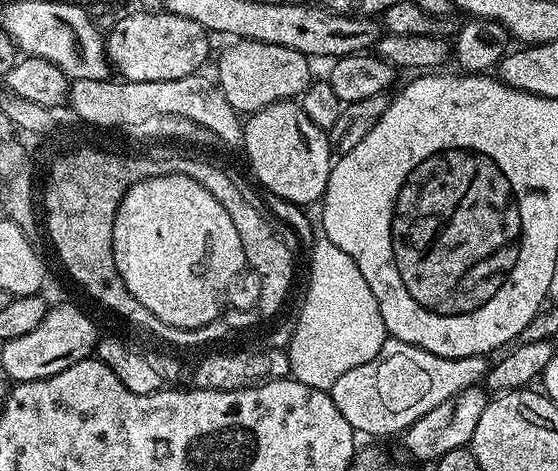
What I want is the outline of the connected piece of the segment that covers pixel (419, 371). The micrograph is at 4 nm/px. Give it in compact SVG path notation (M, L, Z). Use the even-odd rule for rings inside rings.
M391 338L385 339L382 350L378 350L378 354L374 354L374 358L370 358L370 362L362 362L362 366L354 366L354 370L346 370L346 374L338 376L338 380L334 382L334 386L328 390L329 396L334 402L338 410L341 411L342 416L346 418L346 422L355 429L358 434L368 436L390 436L392 434L399 435L403 433L410 425L413 424L422 414L426 414L427 411L432 410L439 403L446 401L447 398L455 397L464 389L475 387L479 385L484 377L488 375L488 371L491 368L492 362L489 357L485 356L467 356L466 358L450 359L444 358L440 355L430 354L429 351L422 350L421 347L414 346L410 342L402 342L401 340L393 340Z

